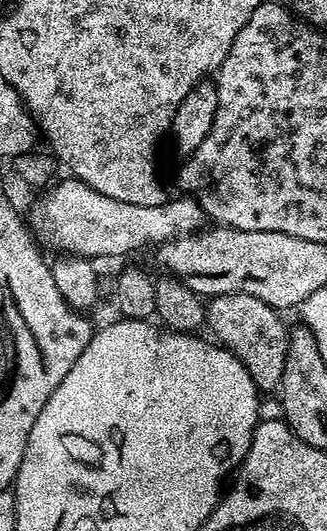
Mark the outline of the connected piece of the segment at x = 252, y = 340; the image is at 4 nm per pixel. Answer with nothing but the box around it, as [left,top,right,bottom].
[205,294,289,393]

